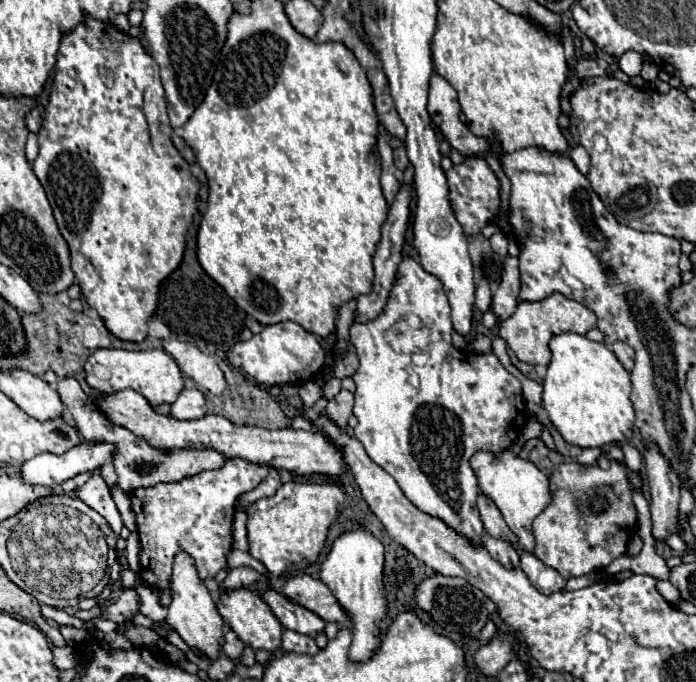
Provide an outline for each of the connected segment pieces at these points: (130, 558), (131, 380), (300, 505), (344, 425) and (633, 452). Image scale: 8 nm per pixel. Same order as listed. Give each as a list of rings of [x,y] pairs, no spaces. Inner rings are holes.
[[[130,533],[130,537],[126,539],[126,543],[128,543],[128,547],[126,547],[126,563],[128,563],[128,567],[132,571],[138,571],[138,569],[134,569],[134,567],[140,567],[140,559],[138,559],[140,541],[138,541],[138,533],[136,535]]]
[[[96,349],[88,357],[84,369],[86,369],[86,381],[94,391],[112,393],[122,389],[134,389],[148,401],[150,407],[158,407],[162,403],[172,405],[172,401],[176,401],[176,397],[184,389],[184,377],[176,361],[172,361],[172,357],[168,357],[168,353],[160,349],[134,351],[134,353],[124,349]],[[104,371],[108,373],[108,377],[104,375]]]
[[[284,483],[274,497],[260,499],[246,511],[250,555],[262,561],[272,575],[308,567],[322,553],[328,539],[328,531],[338,521],[344,499],[344,491],[336,485]]]
[[[340,391],[334,399],[328,401],[326,405],[326,417],[340,427],[340,431],[348,429],[348,419],[352,415],[352,407],[354,407],[354,395],[350,391]]]
[[[627,443],[621,445],[621,448],[624,451],[627,467],[633,472],[639,472],[643,461],[641,454],[635,447]]]

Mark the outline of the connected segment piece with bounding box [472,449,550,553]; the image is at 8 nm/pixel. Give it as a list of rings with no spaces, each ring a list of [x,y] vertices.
[[[514,449],[504,451],[500,457],[492,457],[492,453],[476,453],[476,457],[472,457],[472,469],[476,469],[480,491],[498,505],[520,547],[526,553],[534,553],[536,541],[532,535],[532,521],[550,501],[548,477],[534,463],[520,459]]]

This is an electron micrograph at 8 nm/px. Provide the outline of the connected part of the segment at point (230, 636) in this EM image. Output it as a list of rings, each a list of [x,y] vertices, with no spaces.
[[[224,625],[224,629],[226,629],[226,643],[224,643],[224,655],[228,657],[228,659],[232,659],[232,661],[240,661],[242,659],[242,653],[244,653],[244,643],[236,637],[236,633],[228,627],[228,625]]]

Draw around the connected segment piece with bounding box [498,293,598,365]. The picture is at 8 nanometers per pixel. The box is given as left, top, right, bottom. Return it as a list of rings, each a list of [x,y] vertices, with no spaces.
[[[552,293],[550,297],[536,301],[536,303],[528,303],[528,301],[520,301],[516,307],[516,313],[512,317],[508,317],[506,321],[500,323],[500,337],[506,339],[508,347],[516,353],[516,357],[524,363],[532,363],[532,365],[548,365],[550,363],[550,339],[554,335],[572,331],[578,335],[586,335],[592,327],[596,327],[596,315],[584,307],[578,301],[566,299],[562,293]]]

